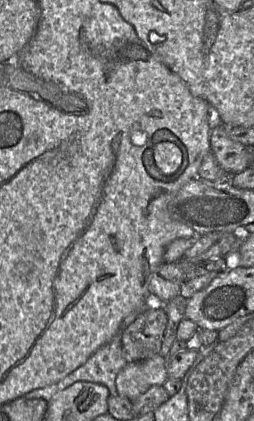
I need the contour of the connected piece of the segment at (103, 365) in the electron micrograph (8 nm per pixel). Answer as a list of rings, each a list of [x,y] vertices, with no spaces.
[[[119,330],[109,343],[101,346],[83,365],[69,375],[54,384],[32,390],[23,397],[43,398],[49,402],[55,394],[78,381],[103,384],[108,388],[111,396],[117,395],[116,377],[119,371],[128,364],[122,354],[121,339],[122,331]]]

